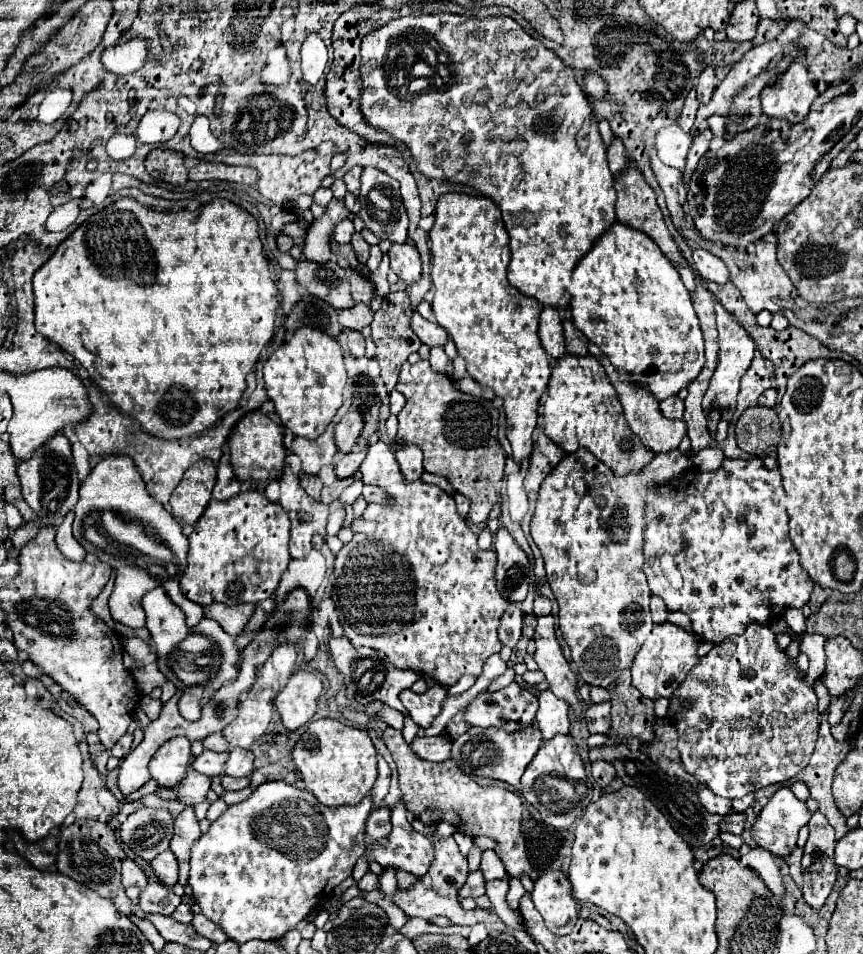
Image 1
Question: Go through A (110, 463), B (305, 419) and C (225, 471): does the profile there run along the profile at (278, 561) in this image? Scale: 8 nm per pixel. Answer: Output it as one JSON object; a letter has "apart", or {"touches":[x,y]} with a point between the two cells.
{"A":{"touches":[187,553]},"B":"apart","C":{"touches":[225,499]}}

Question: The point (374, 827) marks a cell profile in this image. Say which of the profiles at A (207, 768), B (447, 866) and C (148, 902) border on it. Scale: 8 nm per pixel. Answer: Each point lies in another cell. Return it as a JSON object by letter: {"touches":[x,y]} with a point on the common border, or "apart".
{"A":"apart","B":"apart","C":"apart"}

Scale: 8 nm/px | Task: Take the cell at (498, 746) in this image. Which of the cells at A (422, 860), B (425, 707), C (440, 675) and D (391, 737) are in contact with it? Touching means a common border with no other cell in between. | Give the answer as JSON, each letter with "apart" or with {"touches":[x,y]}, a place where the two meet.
{"A":"apart","B":"apart","C":"apart","D":{"touches":[462,768]}}

